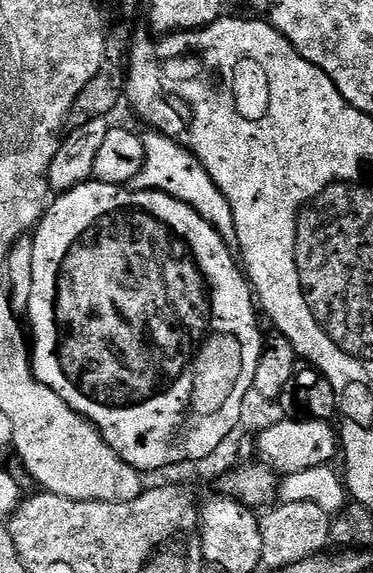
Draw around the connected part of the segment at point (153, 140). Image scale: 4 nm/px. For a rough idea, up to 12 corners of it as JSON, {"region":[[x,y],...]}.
{"region":[[162,133],[142,136],[140,190],[190,206],[239,249],[234,210],[202,162]]}

